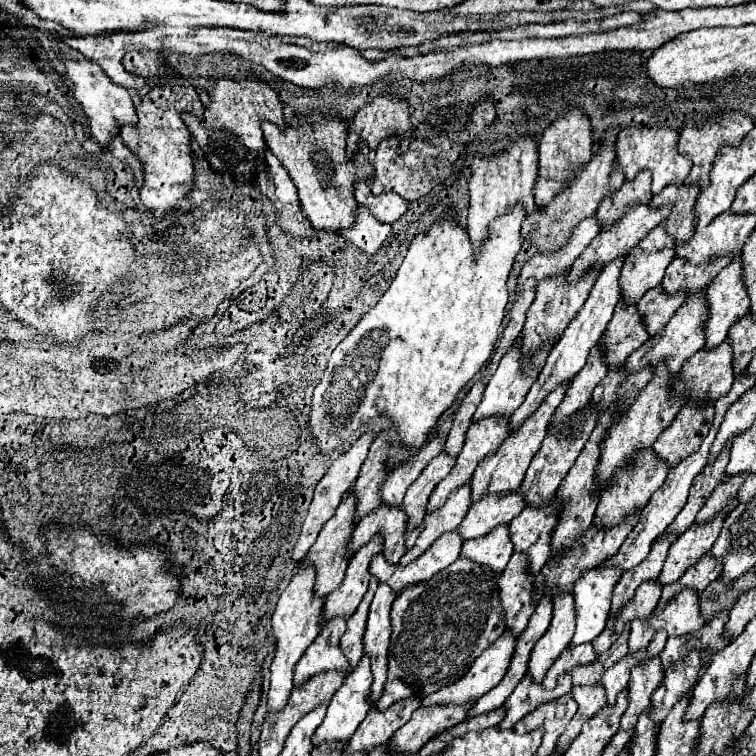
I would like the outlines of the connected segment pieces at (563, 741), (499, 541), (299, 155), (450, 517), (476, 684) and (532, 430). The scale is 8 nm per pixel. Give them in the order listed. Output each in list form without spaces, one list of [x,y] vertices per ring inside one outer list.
[[[594,684],[594,686],[574,686],[572,690],[572,698],[578,702],[578,712],[574,714],[574,718],[570,720],[570,724],[566,726],[564,734],[560,736],[560,752],[566,752],[568,744],[574,740],[574,736],[578,736],[582,724],[594,716],[594,712],[598,712],[598,708],[602,708],[602,704],[606,702],[606,692],[602,688],[602,684]]]
[[[500,524],[498,528],[488,532],[488,536],[466,540],[462,546],[462,556],[478,564],[490,566],[492,570],[498,570],[498,572],[506,568],[512,552],[514,552],[514,546],[510,542],[508,524]]]
[[[318,114],[296,116],[296,126],[288,124],[286,130],[278,128],[272,122],[262,122],[262,132],[266,146],[288,170],[298,190],[300,204],[312,226],[316,230],[332,230],[332,232],[340,232],[342,228],[348,228],[354,220],[352,212],[354,208],[358,208],[358,202],[354,200],[352,184],[356,178],[364,178],[368,182],[374,172],[374,168],[370,168],[368,162],[370,148],[360,144],[356,156],[348,158],[346,154],[348,124],[338,116],[332,118],[324,118]]]
[[[464,484],[462,488],[454,490],[446,504],[440,506],[438,510],[430,512],[426,518],[424,518],[424,530],[420,532],[416,544],[402,556],[402,564],[410,564],[414,558],[418,558],[418,554],[426,552],[428,544],[432,544],[434,538],[442,536],[442,532],[448,532],[448,530],[456,530],[460,526],[460,522],[464,520],[468,508],[470,508],[472,500],[470,500],[470,484]]]
[[[504,632],[494,644],[490,644],[490,648],[486,648],[486,652],[482,652],[482,656],[478,656],[478,660],[474,660],[470,672],[458,680],[458,684],[442,688],[434,692],[434,696],[426,696],[422,704],[466,704],[484,696],[506,676],[514,648],[516,636]]]
[[[570,382],[560,384],[558,388],[554,388],[554,392],[550,392],[550,394],[546,396],[546,400],[538,406],[538,412],[534,412],[532,416],[528,416],[528,418],[522,422],[522,426],[520,426],[516,432],[512,432],[512,434],[494,450],[494,454],[486,456],[486,460],[482,460],[482,462],[478,464],[478,468],[476,468],[476,472],[472,474],[472,480],[470,480],[470,484],[472,484],[472,500],[476,500],[478,496],[484,496],[484,494],[492,494],[492,492],[508,494],[508,492],[520,488],[522,476],[526,474],[528,464],[530,464],[530,460],[534,458],[534,452],[538,452],[542,440],[546,438],[548,426],[550,426],[550,422],[552,422],[552,416],[554,416],[558,404],[562,402],[568,384],[570,384]]]

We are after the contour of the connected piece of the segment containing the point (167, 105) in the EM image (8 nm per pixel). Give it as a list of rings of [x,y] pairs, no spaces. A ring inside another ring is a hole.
[[[132,50],[122,58],[122,64],[126,68],[126,72],[142,76],[148,80],[148,88],[140,100],[140,104],[136,106],[136,114],[138,114],[138,124],[124,124],[120,126],[120,138],[124,140],[124,144],[136,152],[136,156],[142,160],[144,164],[144,188],[140,190],[140,198],[142,202],[156,214],[156,218],[162,218],[170,208],[174,208],[190,190],[192,190],[192,182],[194,182],[194,168],[192,168],[192,158],[190,158],[190,132],[182,122],[182,112],[192,112],[198,118],[202,118],[204,106],[198,98],[196,88],[182,76],[176,74],[176,70],[170,68],[168,60],[164,58],[162,52],[152,52],[152,50]]]

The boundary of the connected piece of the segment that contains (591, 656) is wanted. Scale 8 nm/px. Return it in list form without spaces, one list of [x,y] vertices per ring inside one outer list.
[[[590,642],[562,650],[562,654],[558,656],[558,660],[552,664],[552,668],[546,672],[546,676],[542,680],[544,688],[552,690],[556,686],[556,678],[560,672],[572,670],[572,666],[578,666],[578,664],[590,664],[592,660],[596,660],[596,656],[598,654],[594,652],[594,646]]]

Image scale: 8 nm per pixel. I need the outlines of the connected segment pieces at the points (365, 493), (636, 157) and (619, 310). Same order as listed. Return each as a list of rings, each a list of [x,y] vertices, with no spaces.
[[[380,434],[372,444],[366,462],[362,464],[358,480],[352,486],[352,490],[358,498],[356,520],[370,514],[382,502],[380,486],[384,484],[386,474],[388,474],[386,472],[386,458],[388,458],[388,442],[386,442],[386,436]]]
[[[628,126],[620,130],[618,142],[616,142],[616,154],[618,162],[626,174],[626,178],[634,178],[640,170],[650,170],[652,172],[652,192],[656,194],[666,186],[666,184],[682,184],[692,168],[692,160],[688,154],[678,152],[678,130],[676,128],[648,128],[648,126]]]
[[[620,300],[604,332],[604,344],[602,344],[604,360],[608,362],[610,368],[620,366],[630,356],[630,352],[634,352],[646,340],[648,340],[646,324],[638,314],[636,304]]]

